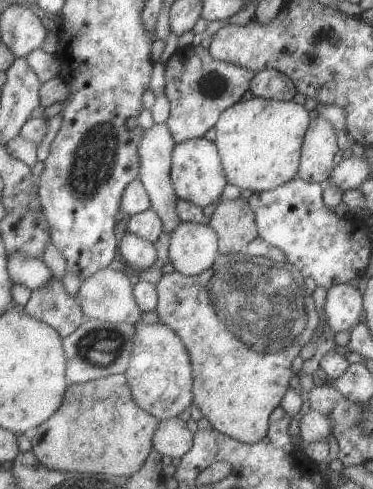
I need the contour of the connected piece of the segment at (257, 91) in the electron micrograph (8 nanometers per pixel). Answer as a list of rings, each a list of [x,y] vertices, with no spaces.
[[[276,69],[257,72],[251,83],[251,92],[254,96],[270,100],[291,101],[297,91],[294,81],[287,74]]]

